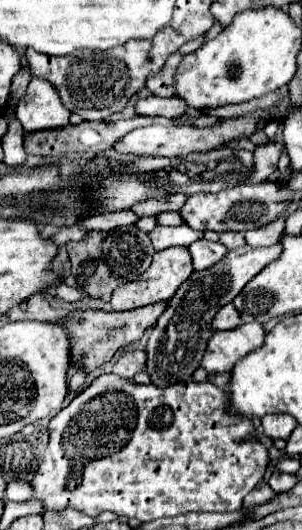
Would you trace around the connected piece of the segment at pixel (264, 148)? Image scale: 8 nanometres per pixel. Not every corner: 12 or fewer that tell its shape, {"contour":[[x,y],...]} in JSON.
{"contour":[[277,142],[257,146],[255,168],[247,182],[265,182],[277,170],[283,146]]}

